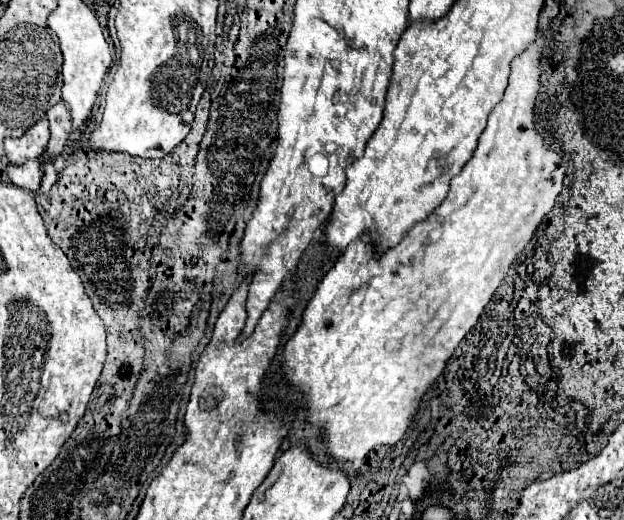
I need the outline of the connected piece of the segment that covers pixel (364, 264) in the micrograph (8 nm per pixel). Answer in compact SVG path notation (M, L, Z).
M539 28L537 38L511 62L505 96L493 108L473 158L451 180L447 198L391 250L379 254L367 232L357 236L325 274L299 330L283 346L279 376L301 390L309 422L325 430L325 446L339 462L363 460L375 446L399 444L419 412L425 392L437 382L447 360L477 324L515 258L555 206L567 166L557 152L545 146L533 116L541 88L539 62L543 48L545 36Z

